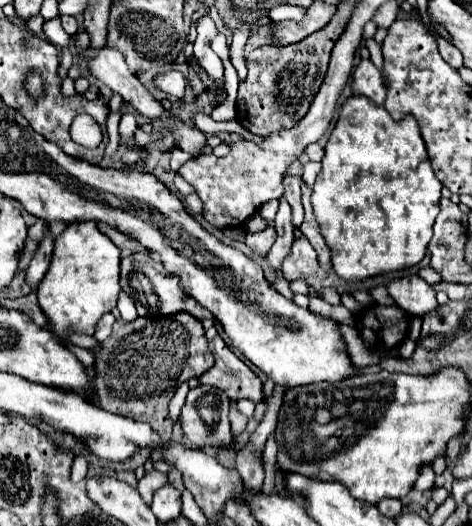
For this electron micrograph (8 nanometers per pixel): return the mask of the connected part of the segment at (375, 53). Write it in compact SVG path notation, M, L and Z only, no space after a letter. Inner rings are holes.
M368 39L366 41L366 47L370 49L370 59L374 61L374 65L378 69L382 69L382 47L380 47L380 43L376 43L374 39Z

